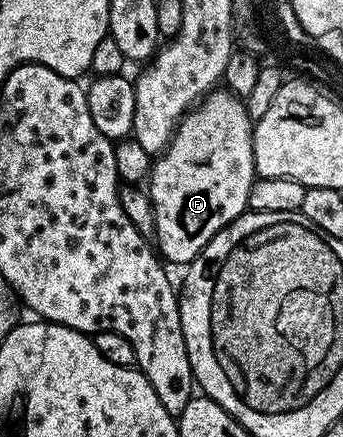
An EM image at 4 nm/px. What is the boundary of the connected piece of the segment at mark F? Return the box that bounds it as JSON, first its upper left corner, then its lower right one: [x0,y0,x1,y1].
[146,90,256,265]

